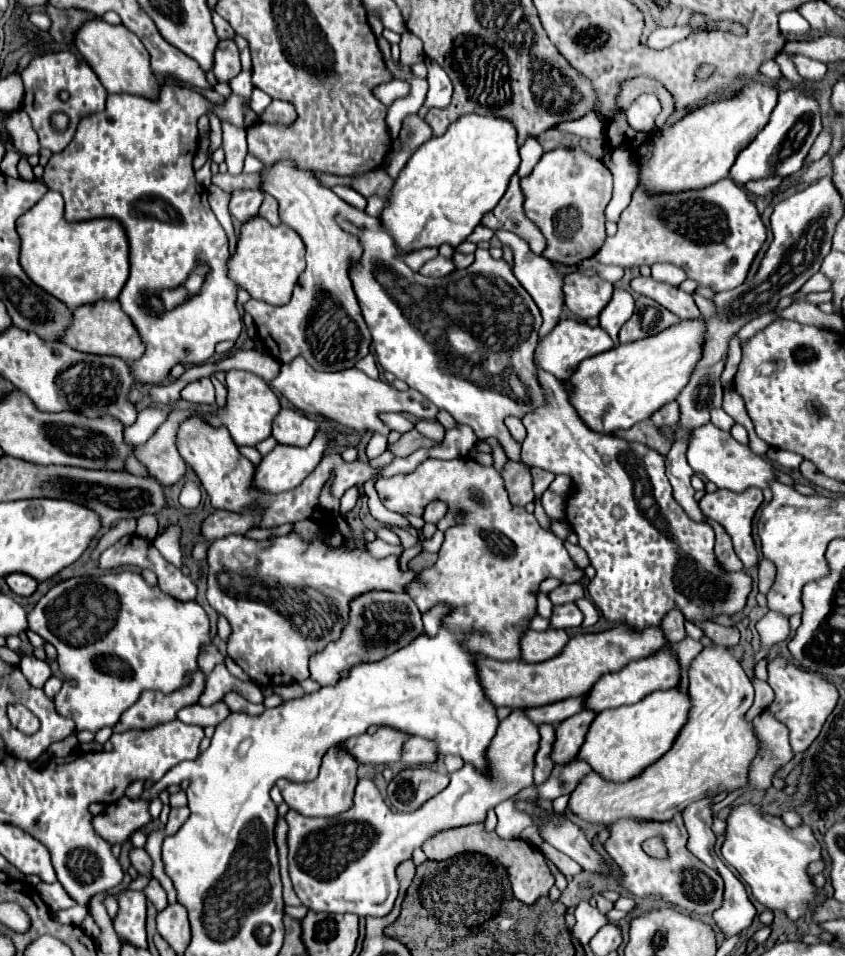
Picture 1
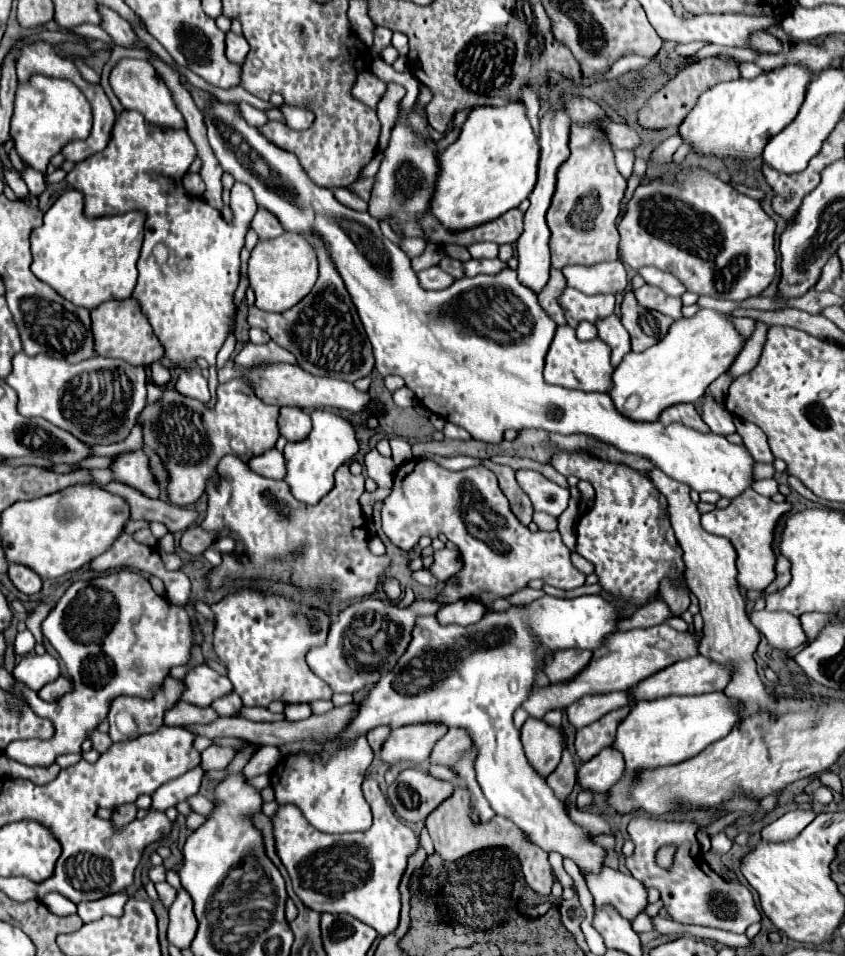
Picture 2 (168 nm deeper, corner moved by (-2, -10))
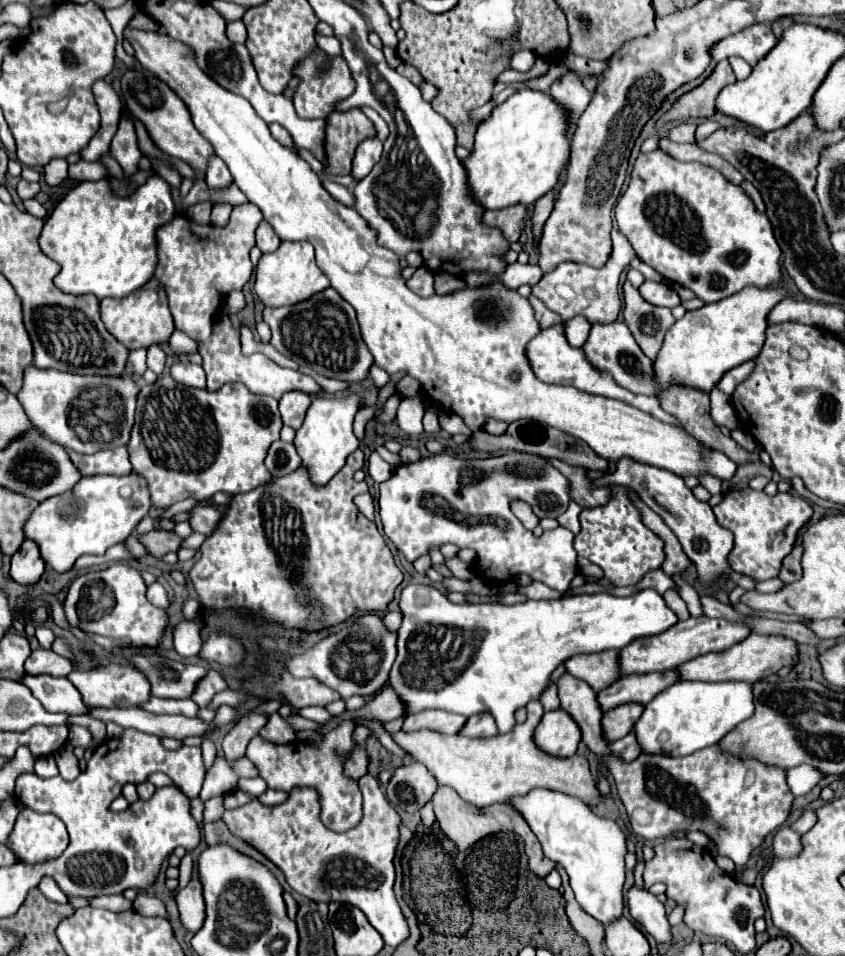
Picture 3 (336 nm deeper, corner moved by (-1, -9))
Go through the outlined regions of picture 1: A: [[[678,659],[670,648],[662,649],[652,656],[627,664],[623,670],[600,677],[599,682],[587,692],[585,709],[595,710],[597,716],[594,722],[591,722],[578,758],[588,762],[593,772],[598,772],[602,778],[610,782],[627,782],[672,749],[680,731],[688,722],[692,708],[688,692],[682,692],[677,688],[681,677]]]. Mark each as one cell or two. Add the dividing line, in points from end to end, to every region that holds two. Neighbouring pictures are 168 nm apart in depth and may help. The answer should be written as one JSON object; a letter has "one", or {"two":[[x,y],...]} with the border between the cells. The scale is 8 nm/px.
{"A":{"two":[[676,687],[655,689],[635,703],[602,709],[597,713]]}}

